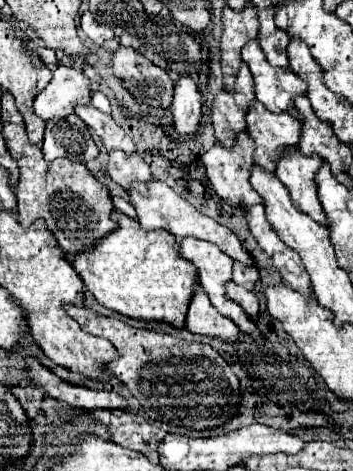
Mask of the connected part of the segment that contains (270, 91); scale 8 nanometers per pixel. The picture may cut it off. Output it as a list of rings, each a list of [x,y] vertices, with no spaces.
[[[257,39],[247,41],[241,55],[253,73],[255,97],[273,113],[289,113],[297,117],[297,109],[293,109],[293,97],[307,91],[305,81],[291,69],[269,65]]]

